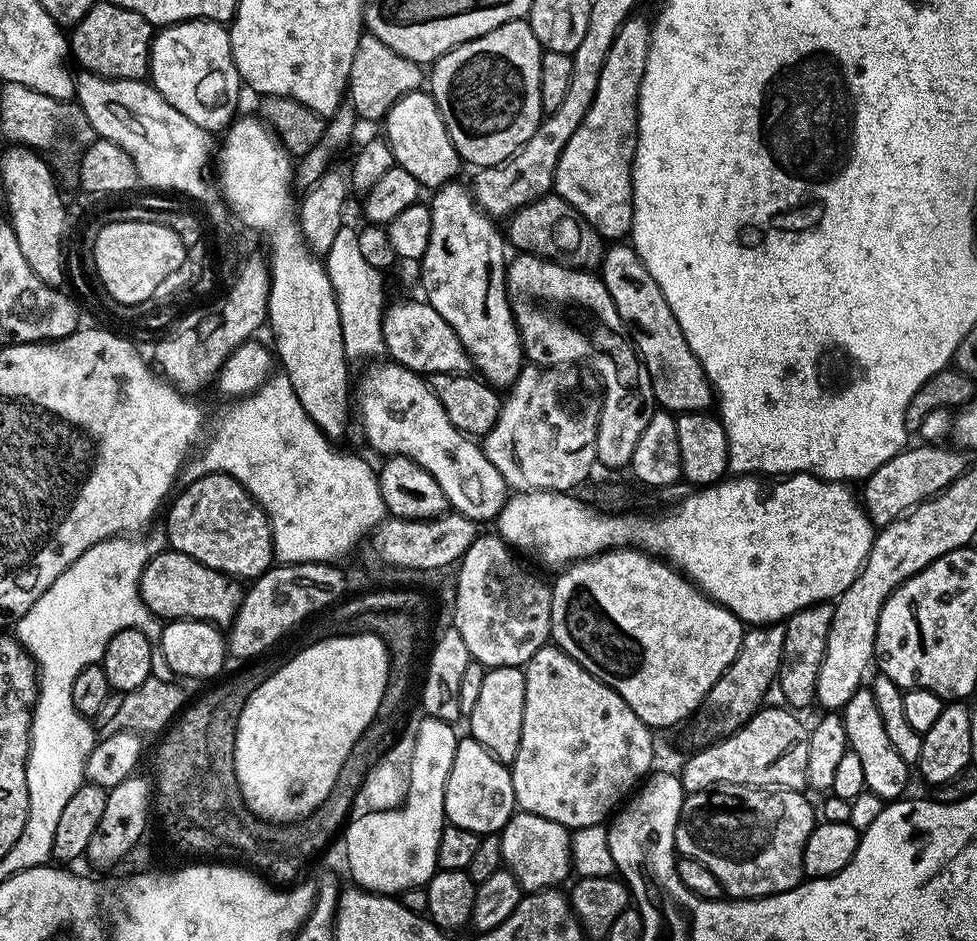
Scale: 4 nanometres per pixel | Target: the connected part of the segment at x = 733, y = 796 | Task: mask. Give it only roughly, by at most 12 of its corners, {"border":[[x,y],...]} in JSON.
{"border":[[790,788],[687,793],[675,851],[732,898],[805,879],[818,823]]}

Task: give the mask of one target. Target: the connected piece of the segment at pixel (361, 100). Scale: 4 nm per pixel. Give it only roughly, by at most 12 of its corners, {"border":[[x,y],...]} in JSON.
{"border":[[364,34],[346,98],[380,122],[425,83],[421,65]]}

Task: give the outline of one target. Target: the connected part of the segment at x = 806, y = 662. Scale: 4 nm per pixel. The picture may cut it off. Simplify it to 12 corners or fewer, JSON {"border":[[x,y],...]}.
{"border":[[831,603],[784,624],[778,688],[789,709],[816,704]]}

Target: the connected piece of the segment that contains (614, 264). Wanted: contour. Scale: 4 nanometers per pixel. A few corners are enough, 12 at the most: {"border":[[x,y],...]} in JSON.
{"border":[[609,243],[598,275],[657,405],[711,409],[712,385],[654,274]]}

